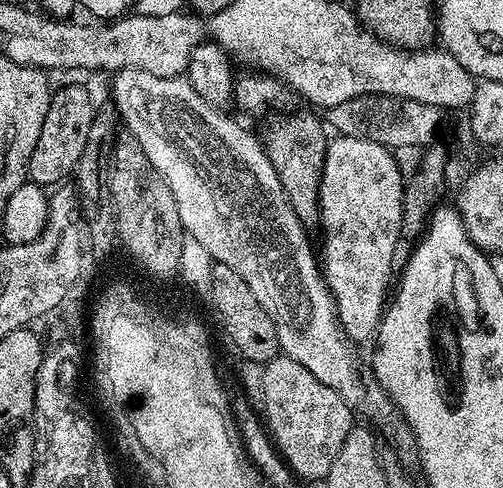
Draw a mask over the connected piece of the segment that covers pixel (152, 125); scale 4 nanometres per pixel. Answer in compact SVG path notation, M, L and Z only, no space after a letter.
M120 69L112 77L115 77L111 81L115 109L127 124L126 132L134 137L141 151L149 155L149 163L157 167L165 183L169 183L169 191L173 191L173 199L177 199L177 215L181 215L184 234L202 243L216 263L233 267L233 271L249 283L253 295L257 295L257 303L265 307L269 319L273 319L277 327L282 356L297 359L297 363L301 363L305 371L317 375L325 387L333 387L352 411L364 417L360 417L364 422L373 421L387 433L397 432L399 425L401 429L401 417L391 396L374 376L363 378L359 357L347 342L348 334L341 328L335 298L323 276L316 250L315 253L311 250L308 230L297 219L281 187L281 179L277 179L277 171L263 149L262 140L233 118L226 117L223 114L226 112L205 103L205 99L193 91L186 76L158 77L149 75L149 71Z

